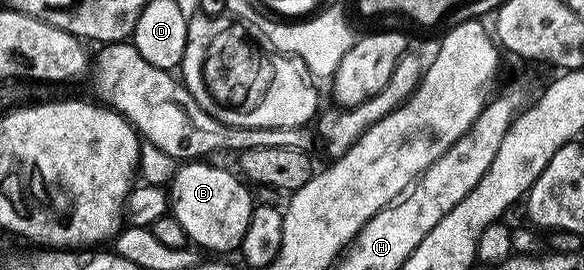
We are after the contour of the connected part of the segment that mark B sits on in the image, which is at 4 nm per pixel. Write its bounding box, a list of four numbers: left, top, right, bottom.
[170,161,254,252]

